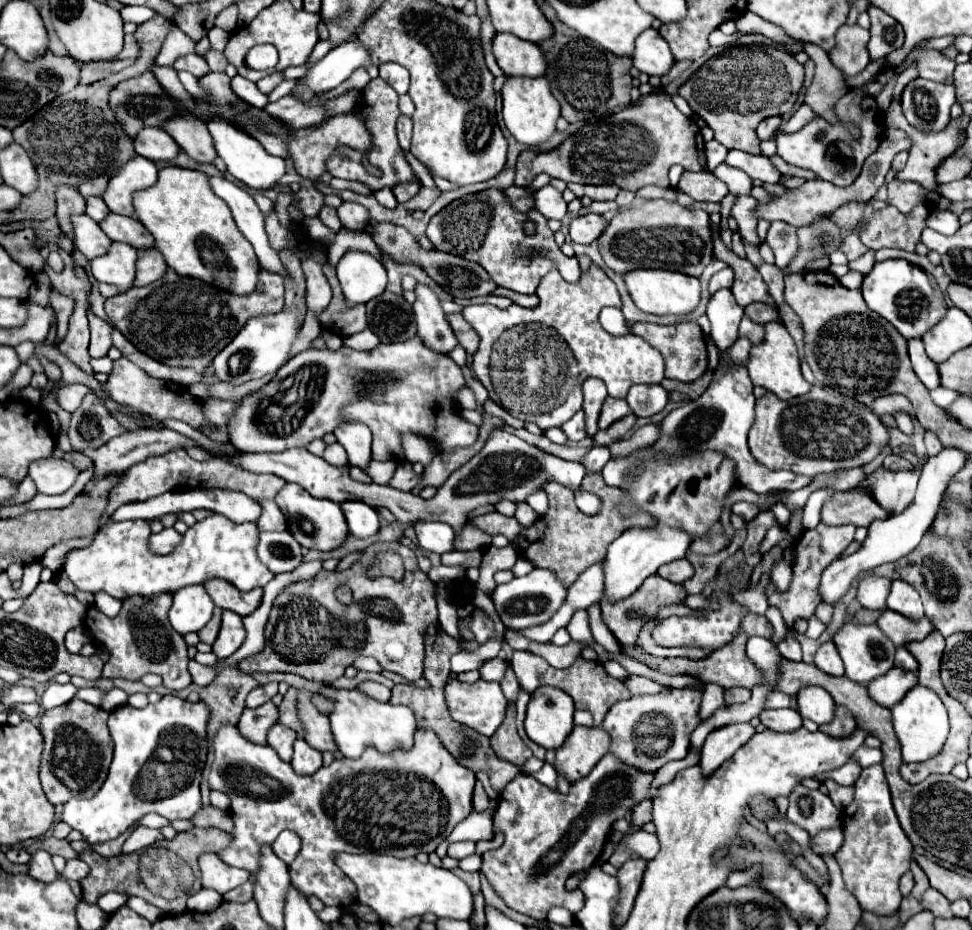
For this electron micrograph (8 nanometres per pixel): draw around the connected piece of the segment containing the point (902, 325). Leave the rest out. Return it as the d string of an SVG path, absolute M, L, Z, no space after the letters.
M890 259L876 263L870 273L864 275L862 287L860 287L866 305L884 317L888 323L892 323L904 339L922 337L926 331L930 331L946 313L944 295L938 289L938 283L932 275L924 273L920 267L910 265L904 259Z

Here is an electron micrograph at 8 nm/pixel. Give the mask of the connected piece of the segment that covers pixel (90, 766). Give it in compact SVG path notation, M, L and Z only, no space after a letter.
M72 699L40 717L44 751L40 761L42 789L52 805L62 805L72 797L94 797L106 781L112 761L112 737L106 727L108 713L96 705Z

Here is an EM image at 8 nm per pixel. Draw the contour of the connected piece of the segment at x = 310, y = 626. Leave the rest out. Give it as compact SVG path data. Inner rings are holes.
M376 541L374 545L370 545L370 547L366 547L366 549L362 551L362 555L352 563L352 567L350 567L350 569L346 569L346 571L326 571L326 569L322 569L322 571L318 571L318 573L316 573L314 577L310 577L310 579L296 581L296 583L288 585L288 587L286 587L286 589L276 597L274 607L272 607L270 617L268 617L268 623L266 623L266 629L264 629L264 635L266 635L266 637L268 637L268 641L270 641L270 637L272 637L272 633L274 633L276 625L278 625L278 623L284 623L284 647L280 645L280 655L278 655L278 653L270 647L270 643L268 643L260 653L256 653L256 655L252 655L252 657L248 657L248 659L240 661L240 669L242 669L244 673L256 673L256 671L262 671L262 673L272 673L272 671L296 673L296 675L306 677L306 679L314 679L314 681L322 681L322 683L332 683L332 681L336 681L336 679L340 679L340 677L344 675L344 669L346 669L348 665L352 665L352 663L354 663L354 659L356 659L358 655L366 655L366 657L374 657L374 659L382 665L382 669L384 669L384 671L398 673L398 675L402 675L402 677L404 677L404 679L408 679L408 681L418 681L418 679L422 677L422 661L424 661L424 633L426 633L426 625L438 619L438 609L436 609L436 591L434 591L434 587L436 587L436 585L428 579L428 575L420 571L418 561L416 561L416 555L414 555L414 551L412 551L412 549L408 549L408 547L404 547L404 545L396 543L396 541L392 541L392 543L388 543L388 541ZM386 549L398 551L398 553L402 555L402 559L404 559L404 567L406 567L404 581L394 581L394 579L390 579L390 577L378 577L378 579L368 579L368 577L366 577L366 569L370 567L370 563L372 563L372 559L376 557L376 553L378 553L378 551L386 551ZM340 585L348 585L348 587L352 589L352 593L354 593L354 603L352 603L350 607L342 605L342 603L336 599L336 595L334 595L336 587L340 587Z

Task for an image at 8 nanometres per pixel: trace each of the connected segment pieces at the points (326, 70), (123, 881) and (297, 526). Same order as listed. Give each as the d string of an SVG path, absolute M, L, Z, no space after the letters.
M344 41L318 63L314 63L314 67L310 67L310 71L298 79L298 85L306 85L314 95L326 93L346 81L360 65L368 69L372 79L378 77L378 69L370 65L370 57L360 41Z
M80 851L82 857L90 865L90 875L82 881L84 901L96 903L96 899L106 891L122 891L128 895L136 895L146 899L148 903L160 907L168 913L172 907L166 907L166 899L156 899L140 879L138 873L138 853L132 855L116 855L116 857L102 857L96 851Z
M286 483L282 491L274 499L282 513L286 515L288 529L294 535L294 539L306 547L306 549L320 549L320 551L332 551L340 547L348 535L348 525L342 515L340 505L330 503L328 499L316 499L296 483Z

